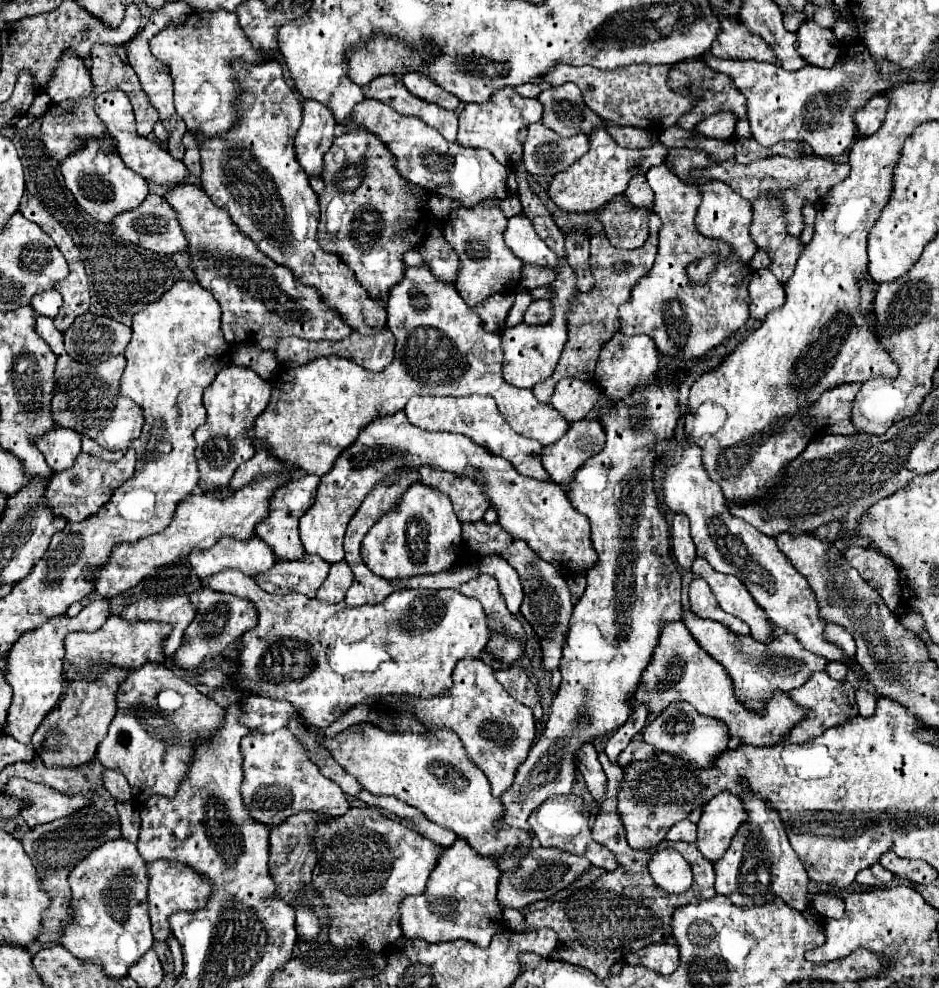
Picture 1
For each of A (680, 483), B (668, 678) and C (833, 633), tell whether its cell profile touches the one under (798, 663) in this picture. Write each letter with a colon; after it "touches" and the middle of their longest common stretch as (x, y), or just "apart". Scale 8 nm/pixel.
A: touches (805, 647)
B: touches (728, 673)
C: apart

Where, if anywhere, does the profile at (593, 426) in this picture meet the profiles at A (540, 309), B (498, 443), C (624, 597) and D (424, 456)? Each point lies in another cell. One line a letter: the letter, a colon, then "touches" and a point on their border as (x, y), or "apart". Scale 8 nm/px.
A: apart
B: touches (543, 465)
C: touches (595, 454)
D: touches (558, 483)

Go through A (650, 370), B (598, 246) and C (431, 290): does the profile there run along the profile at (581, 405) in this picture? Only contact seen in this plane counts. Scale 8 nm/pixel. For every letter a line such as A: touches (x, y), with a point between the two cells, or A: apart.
A: touches (598, 388)
B: touches (565, 378)
C: touches (559, 413)

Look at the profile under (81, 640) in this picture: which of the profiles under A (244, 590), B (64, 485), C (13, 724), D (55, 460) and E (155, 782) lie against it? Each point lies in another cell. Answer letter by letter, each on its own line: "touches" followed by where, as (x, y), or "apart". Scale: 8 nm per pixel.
A: apart
B: apart
C: touches (64, 645)
D: apart
E: touches (146, 663)

